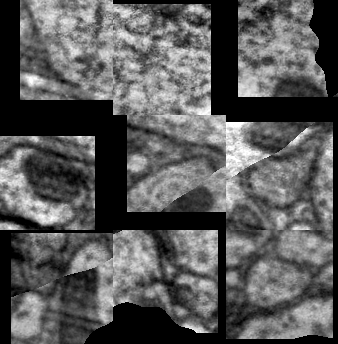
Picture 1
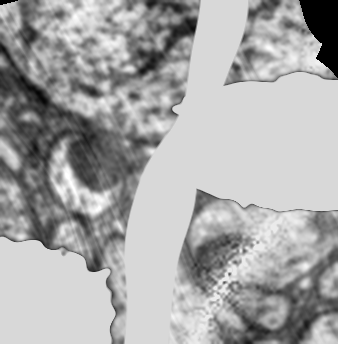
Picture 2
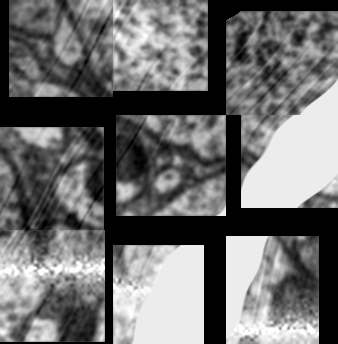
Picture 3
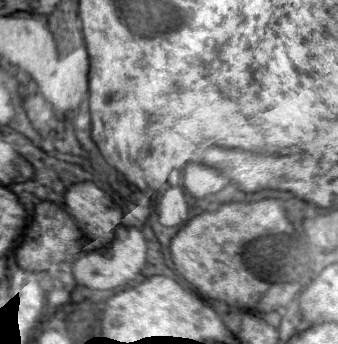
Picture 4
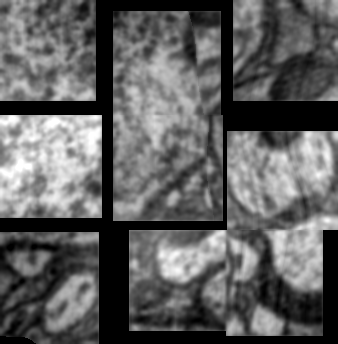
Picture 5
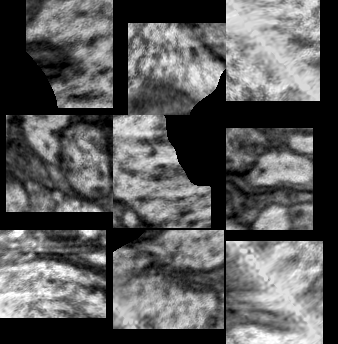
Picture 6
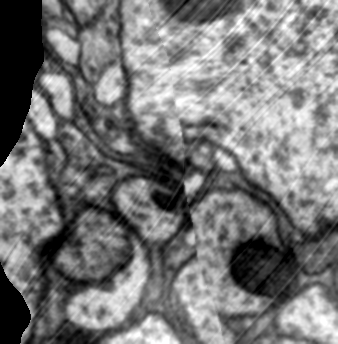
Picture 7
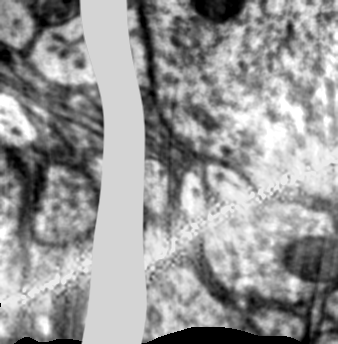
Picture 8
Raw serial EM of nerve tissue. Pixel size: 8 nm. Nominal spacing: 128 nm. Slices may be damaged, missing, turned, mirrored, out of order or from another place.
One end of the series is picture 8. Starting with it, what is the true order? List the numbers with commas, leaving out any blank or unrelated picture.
8, 4, 7, 6, 5, 3, 1, 2

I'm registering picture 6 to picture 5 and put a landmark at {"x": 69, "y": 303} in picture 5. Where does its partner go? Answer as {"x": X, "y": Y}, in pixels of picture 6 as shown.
{"x": 267, "y": 172}

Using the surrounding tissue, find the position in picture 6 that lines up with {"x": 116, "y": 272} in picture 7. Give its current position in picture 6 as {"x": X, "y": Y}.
{"x": 59, "y": 147}

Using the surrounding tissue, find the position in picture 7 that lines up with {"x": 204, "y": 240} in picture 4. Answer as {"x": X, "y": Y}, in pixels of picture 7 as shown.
{"x": 209, "y": 226}

